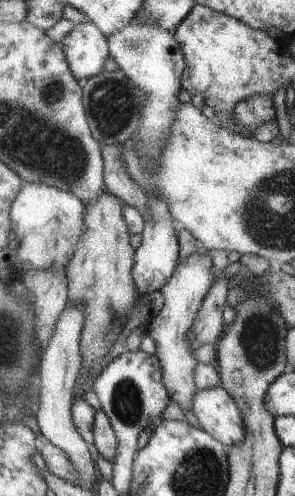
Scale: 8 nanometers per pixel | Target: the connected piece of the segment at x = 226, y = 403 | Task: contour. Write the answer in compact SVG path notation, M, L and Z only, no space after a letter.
M223 385L199 390L193 411L202 428L213 434L228 448L245 442L248 435L246 418L236 397Z

